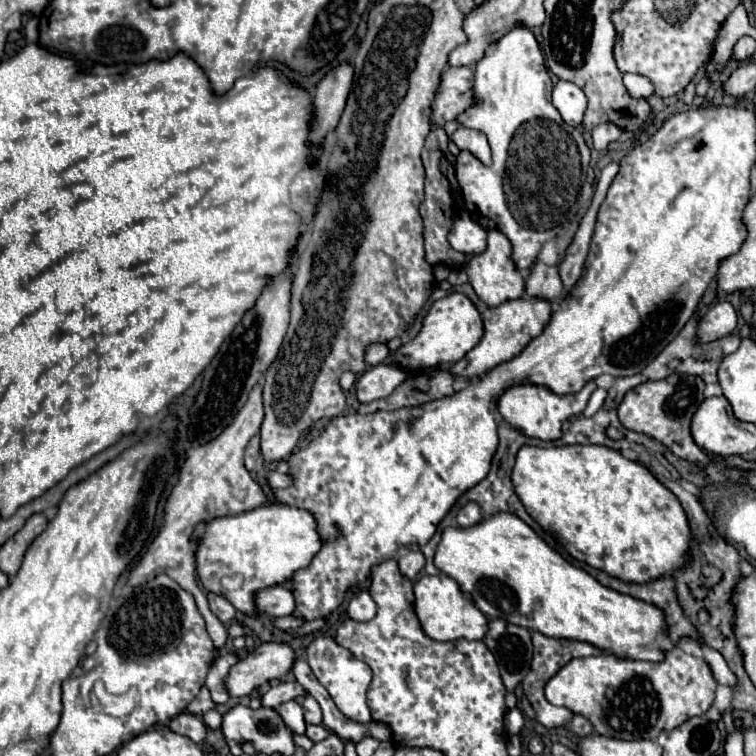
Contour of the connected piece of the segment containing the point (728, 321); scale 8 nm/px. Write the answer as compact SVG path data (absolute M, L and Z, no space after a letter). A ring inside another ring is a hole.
M721 301L721 303L715 303L705 313L705 317L701 317L699 327L697 327L697 335L701 341L715 341L719 337L733 333L735 327L737 327L735 307L727 301Z

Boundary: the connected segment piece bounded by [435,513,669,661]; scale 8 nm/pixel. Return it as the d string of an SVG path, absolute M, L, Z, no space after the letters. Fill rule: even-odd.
M497 513L467 529L445 529L435 567L453 577L491 619L497 617L555 639L585 641L619 659L665 659L665 651L655 643L659 635L669 635L663 609L601 585L585 569L563 559L513 513ZM535 601L541 603L537 611L533 611Z

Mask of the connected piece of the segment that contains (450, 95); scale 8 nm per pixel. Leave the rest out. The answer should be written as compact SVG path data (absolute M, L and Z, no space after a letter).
M449 67L441 75L441 85L435 97L433 123L445 125L465 109L481 103L473 91L473 69L471 67Z

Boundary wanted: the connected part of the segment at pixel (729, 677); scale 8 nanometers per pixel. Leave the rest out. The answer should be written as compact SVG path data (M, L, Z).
M703 645L703 657L707 659L711 671L713 671L713 677L721 683L721 685L729 685L729 687L735 687L737 685L737 677L735 673L729 669L729 665L725 663L725 659L721 657L721 653L717 653L715 649Z

